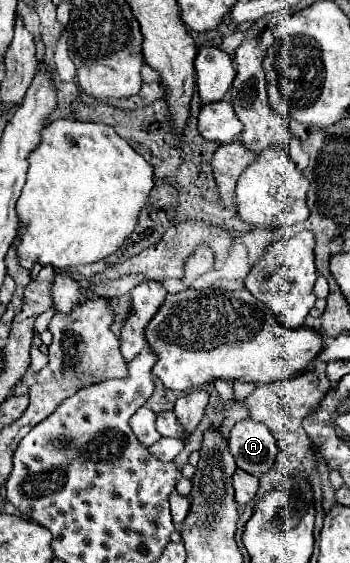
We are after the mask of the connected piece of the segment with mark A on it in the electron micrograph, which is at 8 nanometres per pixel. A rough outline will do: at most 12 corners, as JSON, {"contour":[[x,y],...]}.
{"contour":[[263,422],[231,430],[229,452],[241,470],[261,476],[277,458]]}

